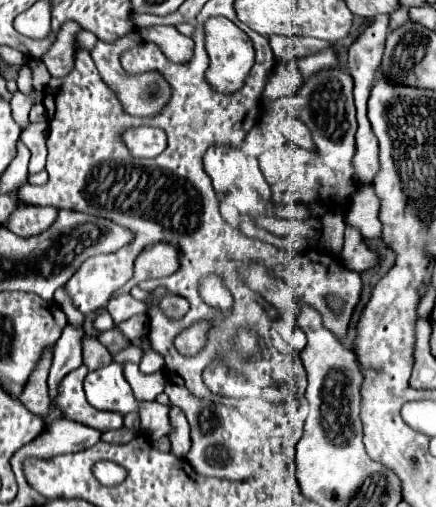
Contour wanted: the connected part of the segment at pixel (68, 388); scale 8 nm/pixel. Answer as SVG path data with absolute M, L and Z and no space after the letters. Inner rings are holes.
M80 366L80 368L68 372L66 378L62 378L62 382L58 386L58 396L56 396L58 410L62 412L64 418L92 426L100 432L122 428L120 414L102 412L88 404L88 400L84 398L84 390L82 390L82 380L86 374L88 374L88 368Z

